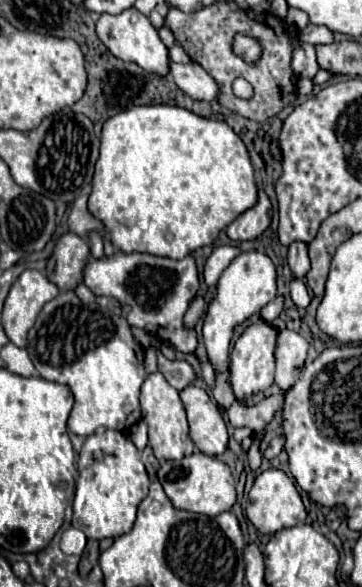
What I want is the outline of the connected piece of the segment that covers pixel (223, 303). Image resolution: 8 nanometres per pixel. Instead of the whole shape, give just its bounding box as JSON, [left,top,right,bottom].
[202,250,277,372]

